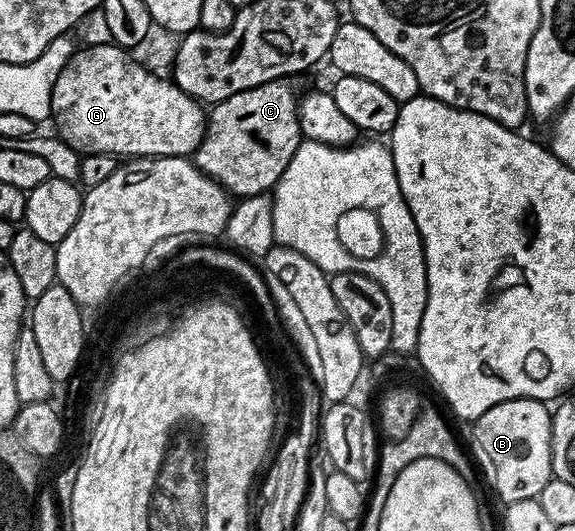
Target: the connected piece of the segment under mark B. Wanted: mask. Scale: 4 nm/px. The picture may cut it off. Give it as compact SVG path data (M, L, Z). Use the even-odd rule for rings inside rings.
M513 399L492 405L488 413L473 420L474 432L470 435L469 447L473 462L490 482L491 489L502 498L503 504L537 499L552 478L551 418L551 408L543 400Z

